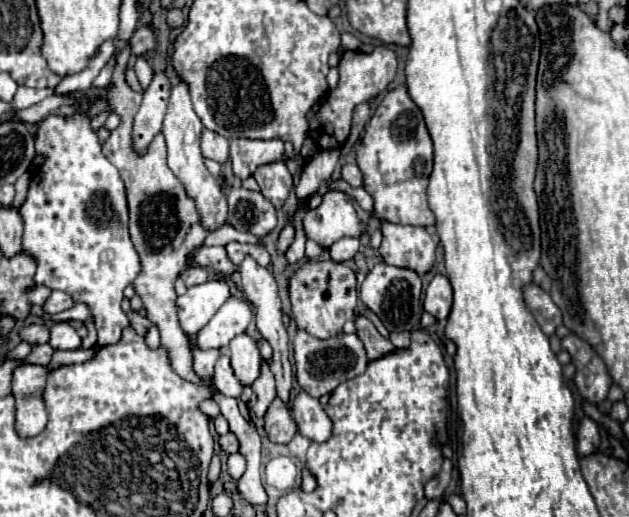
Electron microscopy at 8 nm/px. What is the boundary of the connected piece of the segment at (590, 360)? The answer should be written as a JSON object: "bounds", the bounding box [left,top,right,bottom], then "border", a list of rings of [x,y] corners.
{"bounds":[562,334,612,402],"border":[[[568,334],[562,338],[562,350],[566,350],[576,366],[574,384],[578,392],[590,402],[602,402],[612,384],[602,358],[578,336]]]}

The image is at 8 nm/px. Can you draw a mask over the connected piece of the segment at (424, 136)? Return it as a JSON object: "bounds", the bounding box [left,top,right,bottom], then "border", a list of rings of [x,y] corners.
{"bounds":[356,86,434,226],"border":[[[406,86],[390,90],[366,124],[364,138],[356,150],[358,168],[364,174],[364,190],[374,200],[374,216],[394,224],[432,226],[434,214],[428,206],[428,178],[432,172],[432,140],[420,108],[412,102]]]}

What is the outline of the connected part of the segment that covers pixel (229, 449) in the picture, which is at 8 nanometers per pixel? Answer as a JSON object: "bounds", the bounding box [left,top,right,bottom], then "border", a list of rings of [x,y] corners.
{"bounds":[218,432,238,454],"border":[[[232,432],[220,436],[218,444],[222,446],[222,450],[224,450],[226,454],[234,454],[234,452],[238,452],[238,438],[236,438]]]}

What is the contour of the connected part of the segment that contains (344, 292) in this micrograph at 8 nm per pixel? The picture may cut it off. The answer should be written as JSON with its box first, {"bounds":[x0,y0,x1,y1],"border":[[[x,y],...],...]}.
{"bounds":[288,260,358,340],"border":[[[304,260],[304,264],[300,264],[292,272],[288,280],[288,292],[290,292],[292,316],[296,320],[296,326],[306,330],[310,336],[322,340],[332,338],[338,332],[342,332],[346,320],[352,320],[356,316],[356,308],[358,308],[356,274],[352,268],[348,268],[342,262]]]}

